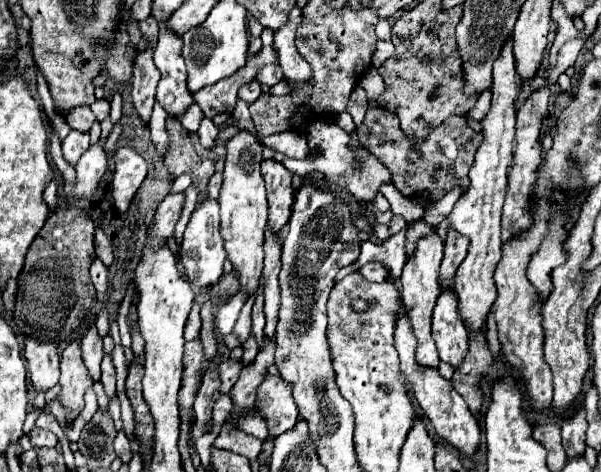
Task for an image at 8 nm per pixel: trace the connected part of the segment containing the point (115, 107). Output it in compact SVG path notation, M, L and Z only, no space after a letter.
M119 93L113 96L112 102L110 104L110 118L112 123L115 125L122 116L123 99Z

